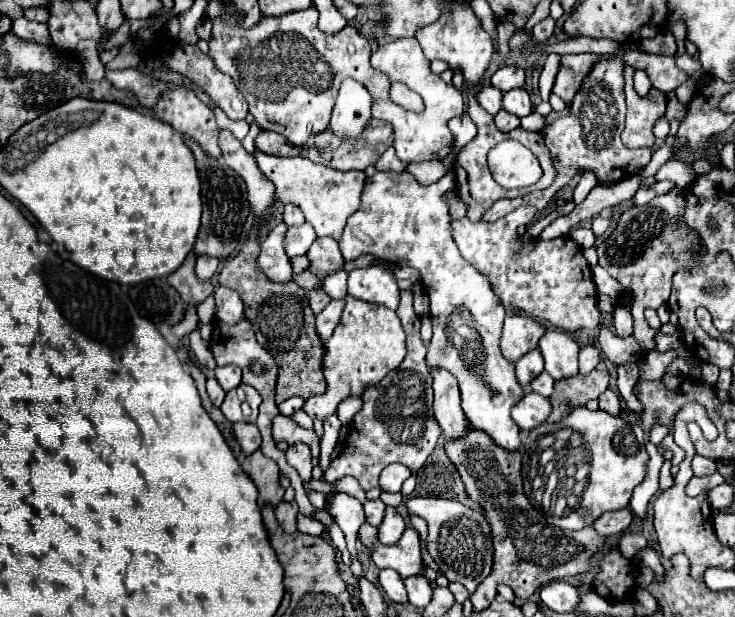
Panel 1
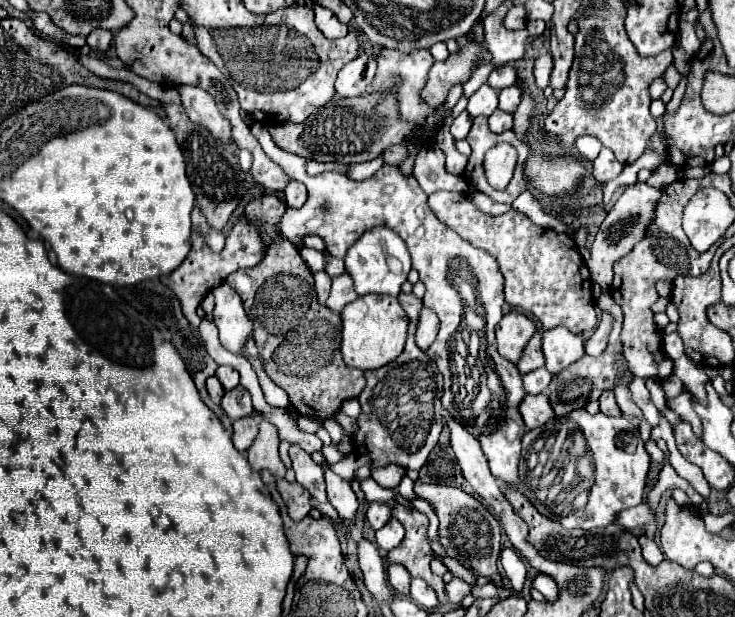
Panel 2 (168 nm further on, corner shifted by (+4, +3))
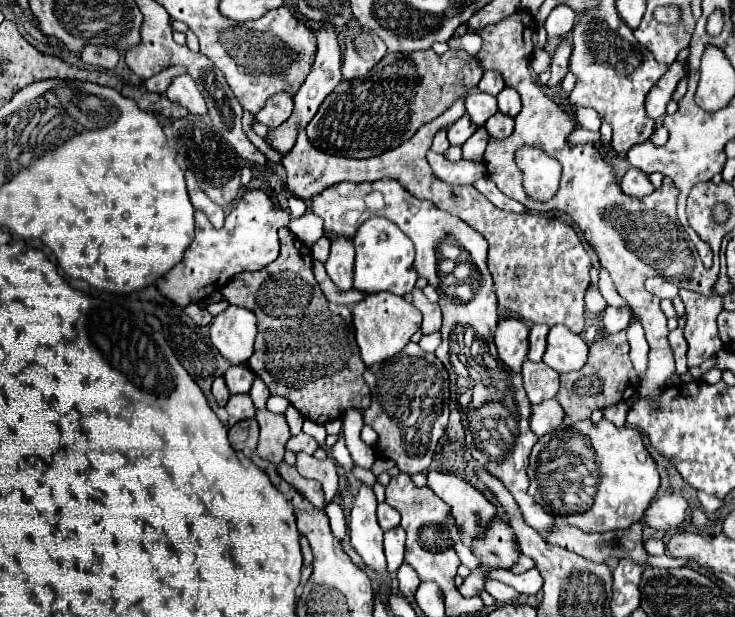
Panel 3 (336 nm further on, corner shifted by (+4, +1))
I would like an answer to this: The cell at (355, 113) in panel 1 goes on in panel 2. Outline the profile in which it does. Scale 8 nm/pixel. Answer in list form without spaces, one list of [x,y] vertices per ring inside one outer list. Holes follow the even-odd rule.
[[[362,52],[356,60],[348,62],[336,78],[336,94],[340,98],[362,96],[372,82],[376,72],[376,62],[370,52]]]

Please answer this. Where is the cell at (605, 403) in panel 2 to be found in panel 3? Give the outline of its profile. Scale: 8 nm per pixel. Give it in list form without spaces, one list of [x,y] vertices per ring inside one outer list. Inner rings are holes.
[[[618,402],[618,404],[614,404],[614,406],[608,406],[606,410],[602,410],[604,412],[604,418],[608,420],[608,422],[612,422],[614,426],[618,426],[618,428],[622,428],[622,426],[626,426],[626,414],[628,414],[628,404],[626,402]]]

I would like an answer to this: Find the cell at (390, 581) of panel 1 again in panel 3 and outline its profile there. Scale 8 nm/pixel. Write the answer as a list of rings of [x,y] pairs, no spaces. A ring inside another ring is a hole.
[[[402,564],[396,576],[398,576],[398,588],[400,588],[400,592],[402,592],[408,600],[412,600],[414,594],[416,594],[416,590],[418,590],[418,584],[420,584],[418,574],[412,570],[412,566]]]

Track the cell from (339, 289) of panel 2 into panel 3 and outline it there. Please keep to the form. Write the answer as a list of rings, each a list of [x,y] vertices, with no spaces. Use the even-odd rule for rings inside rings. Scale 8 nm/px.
[[[330,234],[330,256],[326,260],[328,276],[340,290],[350,290],[352,270],[354,270],[352,238],[342,238],[342,234]]]

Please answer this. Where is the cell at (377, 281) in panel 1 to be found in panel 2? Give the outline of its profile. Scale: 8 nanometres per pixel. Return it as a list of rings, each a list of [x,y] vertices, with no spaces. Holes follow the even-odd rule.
[[[372,228],[366,234],[362,234],[356,240],[354,248],[348,250],[344,262],[346,262],[346,272],[350,272],[350,278],[354,280],[354,290],[360,296],[362,294],[398,296],[400,286],[410,270],[410,254],[406,250],[406,244],[396,232],[388,228]]]

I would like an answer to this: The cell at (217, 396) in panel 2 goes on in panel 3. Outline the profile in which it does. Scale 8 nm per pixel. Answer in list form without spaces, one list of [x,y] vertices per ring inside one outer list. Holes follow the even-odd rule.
[[[216,378],[216,380],[214,380],[214,384],[212,384],[212,394],[214,394],[218,406],[226,406],[226,402],[228,402],[228,398],[230,398],[230,392],[228,392],[228,386],[226,386],[224,378]]]

